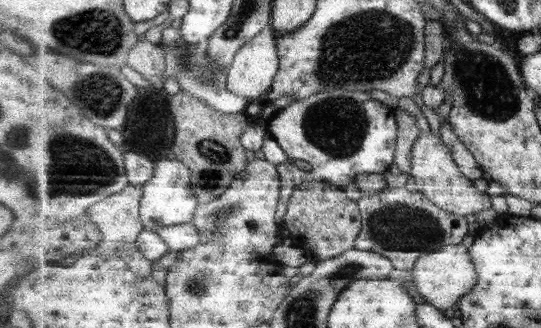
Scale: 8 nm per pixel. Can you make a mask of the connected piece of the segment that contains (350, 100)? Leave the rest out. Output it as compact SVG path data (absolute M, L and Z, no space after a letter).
M335 89L319 92L303 100L292 100L288 107L277 111L268 120L272 138L290 158L278 164L282 175L282 196L276 217L282 224L293 191L303 182L319 181L331 183L341 188L347 186L363 173L386 174L394 164L398 146L398 117L396 109L371 98L369 93L355 90Z

